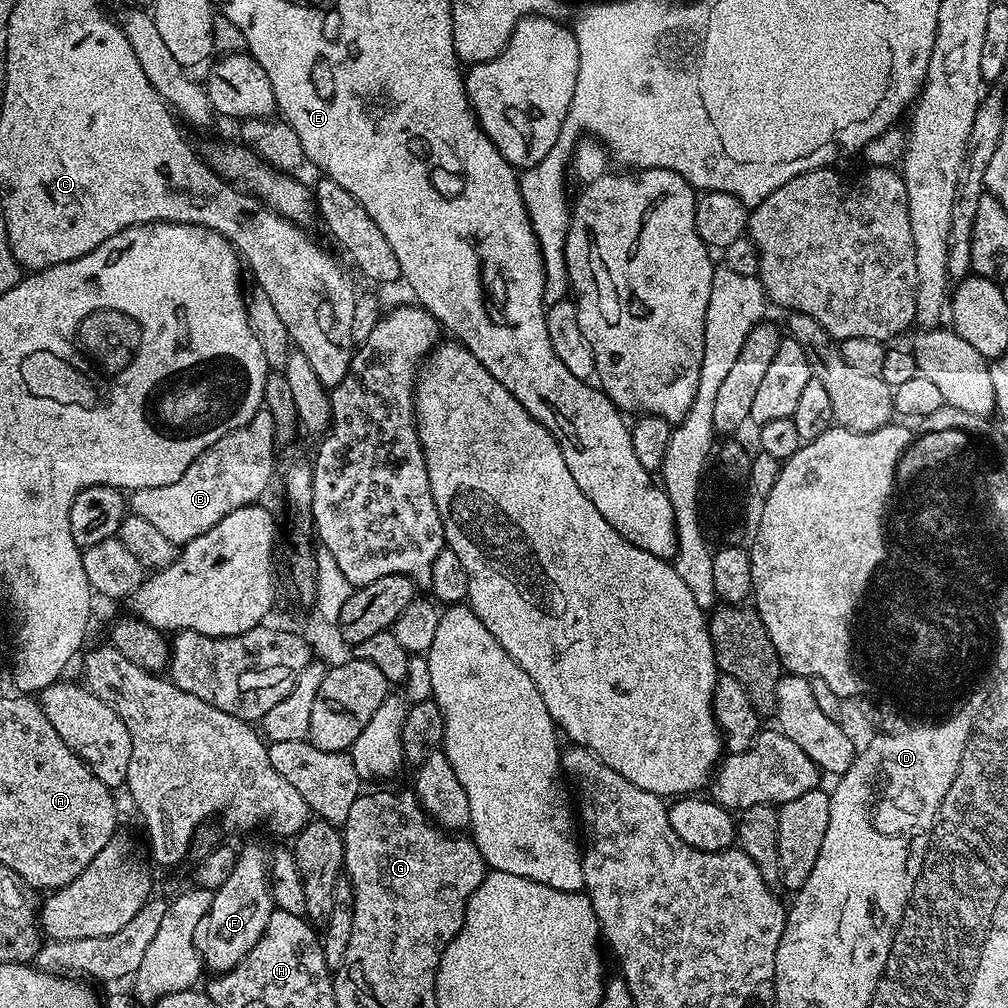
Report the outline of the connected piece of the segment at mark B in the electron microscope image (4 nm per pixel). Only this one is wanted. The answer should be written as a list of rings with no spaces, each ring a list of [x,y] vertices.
[[[266,410],[256,412],[246,426],[218,438],[214,446],[190,462],[186,474],[182,474],[178,482],[135,489],[130,496],[131,515],[146,518],[146,522],[151,522],[174,545],[189,544],[194,538],[206,534],[206,530],[218,526],[226,514],[261,499],[268,483],[271,480],[273,483],[278,468],[276,451],[274,418]]]

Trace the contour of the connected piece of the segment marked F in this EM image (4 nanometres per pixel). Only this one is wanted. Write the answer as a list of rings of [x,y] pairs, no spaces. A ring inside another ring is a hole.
[[[260,844],[241,847],[236,853],[230,878],[213,891],[210,910],[206,910],[206,914],[198,918],[198,926],[194,926],[192,946],[195,955],[200,955],[201,962],[212,974],[234,970],[234,966],[238,966],[238,962],[258,946],[258,938],[262,938],[273,911],[269,849]]]

